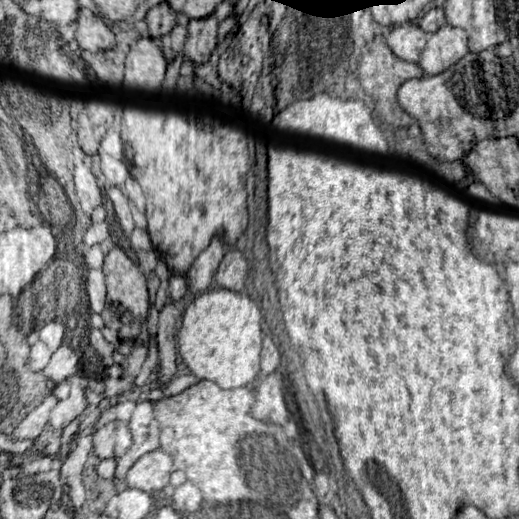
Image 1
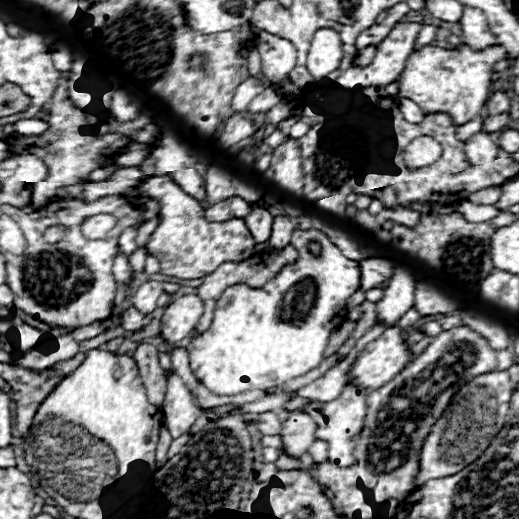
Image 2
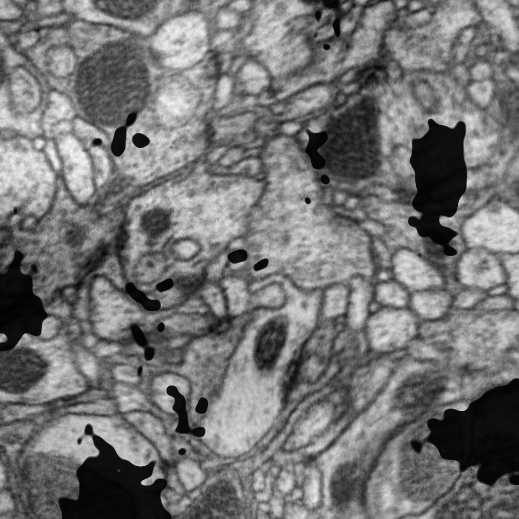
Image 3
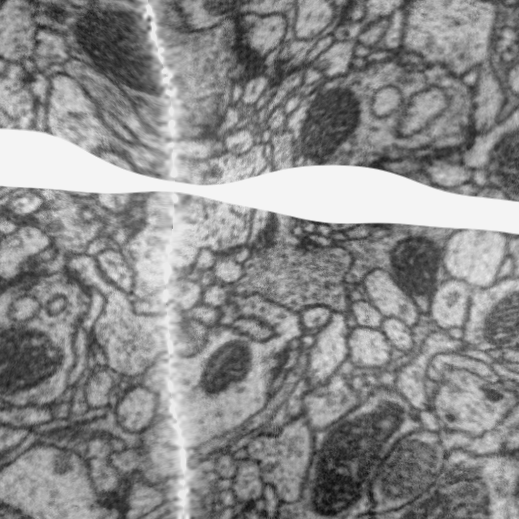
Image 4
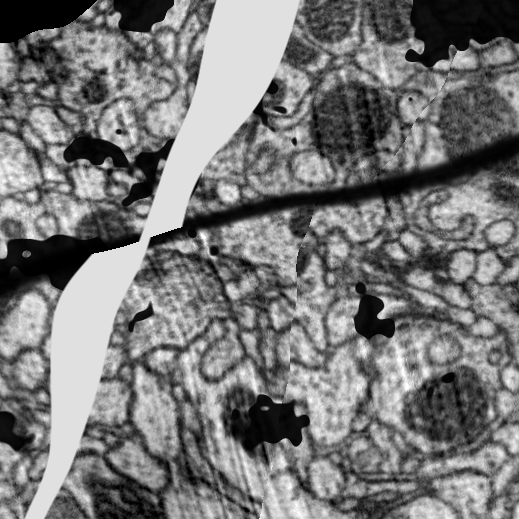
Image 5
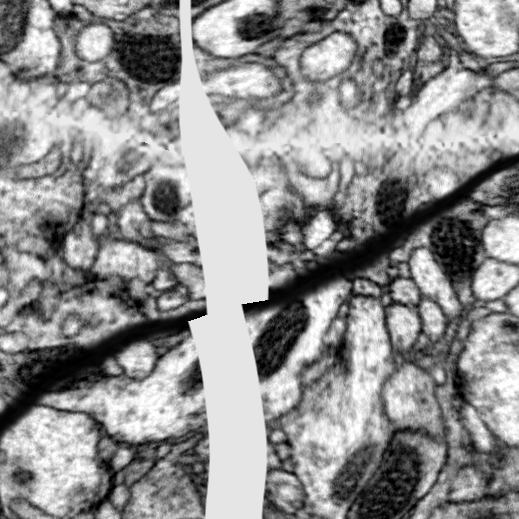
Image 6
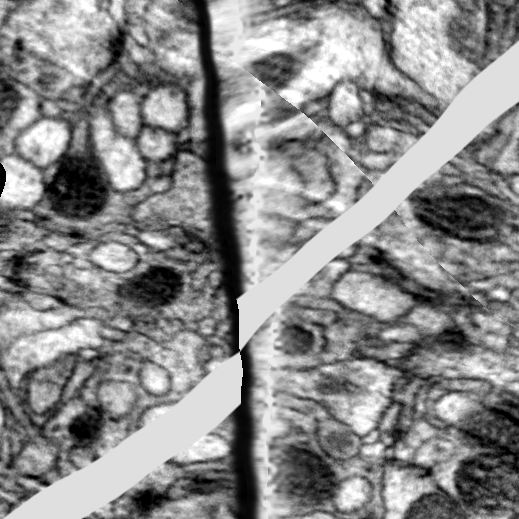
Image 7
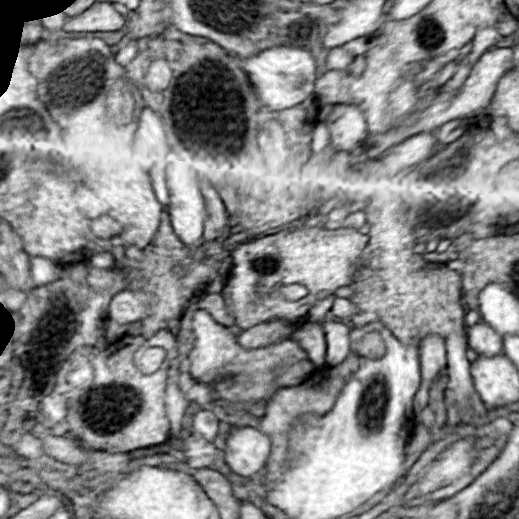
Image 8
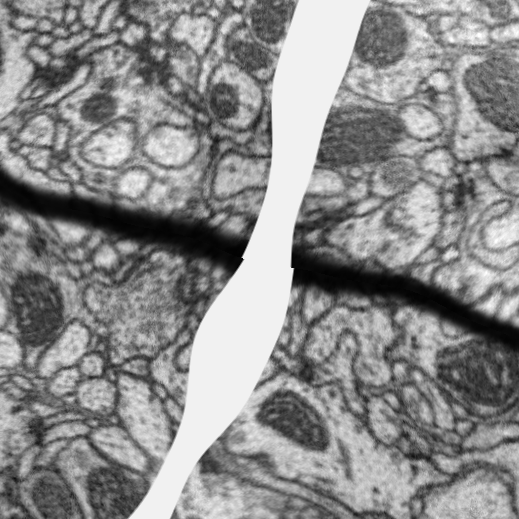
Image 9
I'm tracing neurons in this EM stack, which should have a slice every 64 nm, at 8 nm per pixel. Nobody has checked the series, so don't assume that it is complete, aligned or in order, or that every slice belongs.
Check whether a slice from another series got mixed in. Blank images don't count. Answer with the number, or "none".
1

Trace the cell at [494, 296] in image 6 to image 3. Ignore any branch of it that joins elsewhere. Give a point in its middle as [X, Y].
[479, 270]

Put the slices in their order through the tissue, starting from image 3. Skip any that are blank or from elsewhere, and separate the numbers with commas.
3, 8, 2, 4, 5, 9, 7, 6

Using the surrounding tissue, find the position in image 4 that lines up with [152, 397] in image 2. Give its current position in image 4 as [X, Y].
[105, 484]

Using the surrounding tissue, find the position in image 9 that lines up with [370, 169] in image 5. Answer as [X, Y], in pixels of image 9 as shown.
[389, 176]

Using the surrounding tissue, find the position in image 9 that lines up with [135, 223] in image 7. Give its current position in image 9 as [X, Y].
[88, 283]

